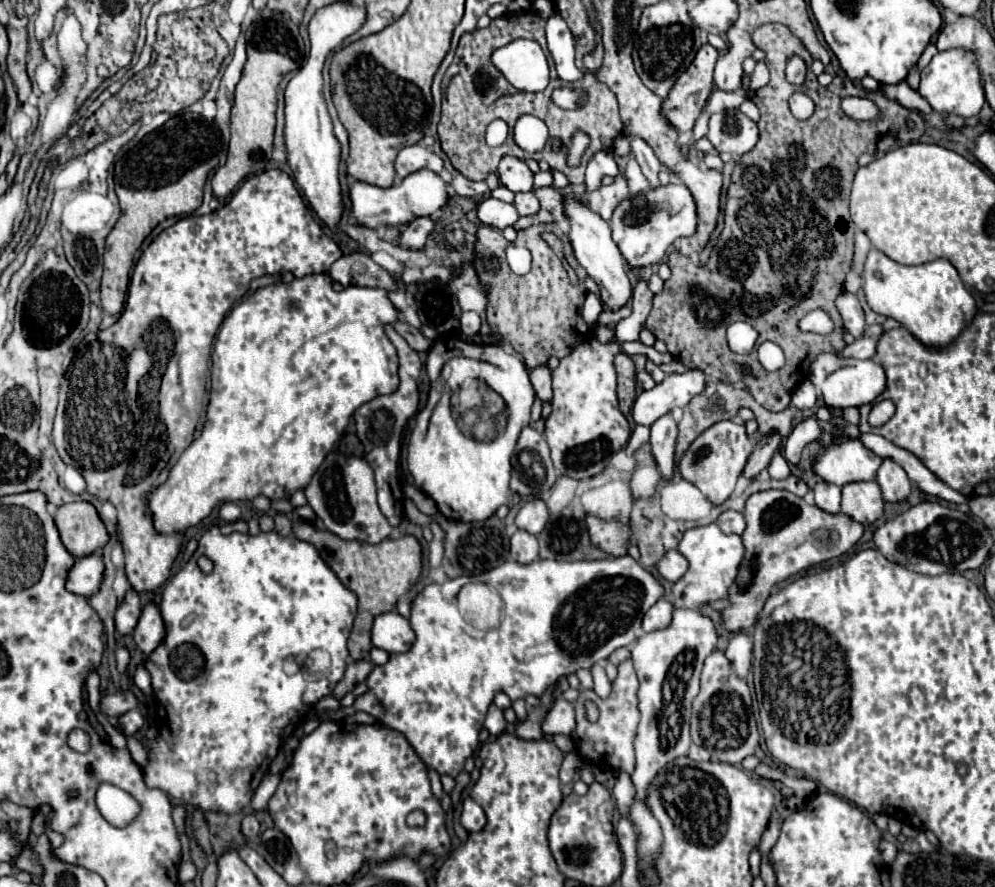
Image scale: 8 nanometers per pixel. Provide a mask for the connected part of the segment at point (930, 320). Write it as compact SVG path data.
M871 249L863 275L867 305L885 317L897 319L927 347L949 345L975 317L977 307L971 293L963 287L957 269L947 259L937 259L917 267L901 265L879 249Z

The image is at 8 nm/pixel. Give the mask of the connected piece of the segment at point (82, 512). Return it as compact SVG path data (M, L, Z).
M87 501L61 505L55 513L55 525L65 549L73 557L91 555L109 541L105 525L101 523L95 507Z

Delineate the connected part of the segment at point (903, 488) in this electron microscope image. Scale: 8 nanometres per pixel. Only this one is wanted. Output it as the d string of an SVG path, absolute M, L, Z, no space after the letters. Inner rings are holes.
M883 459L879 471L877 471L877 483L883 491L885 501L903 501L911 491L911 481L901 465L897 465L893 459Z

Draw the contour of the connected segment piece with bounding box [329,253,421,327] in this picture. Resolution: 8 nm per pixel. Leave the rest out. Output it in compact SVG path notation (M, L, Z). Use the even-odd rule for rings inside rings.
M351 253L339 257L329 269L333 281L339 281L343 287L359 285L359 287L379 287L385 289L391 303L401 313L401 319L411 327L421 327L421 321L407 299L407 291L395 281L395 277L377 265L367 253Z

